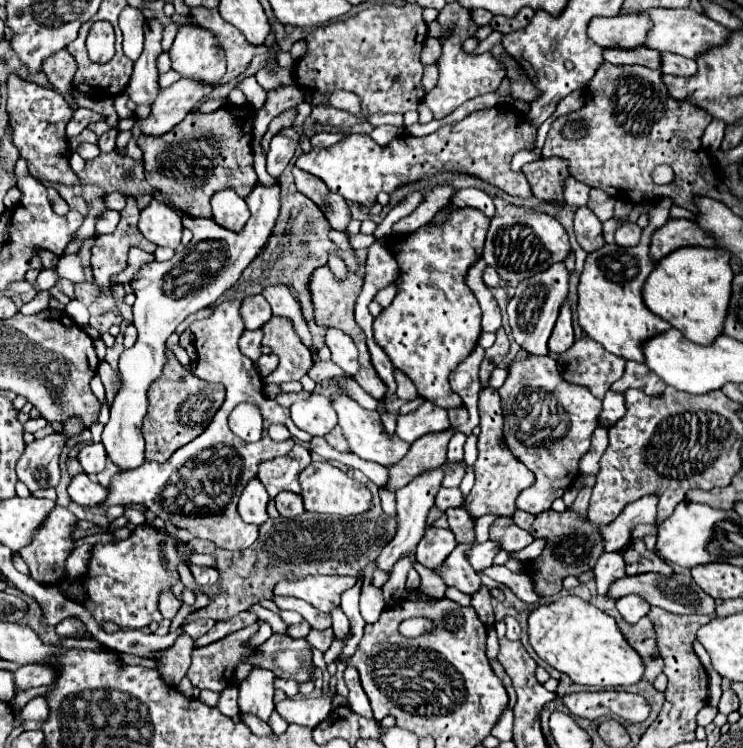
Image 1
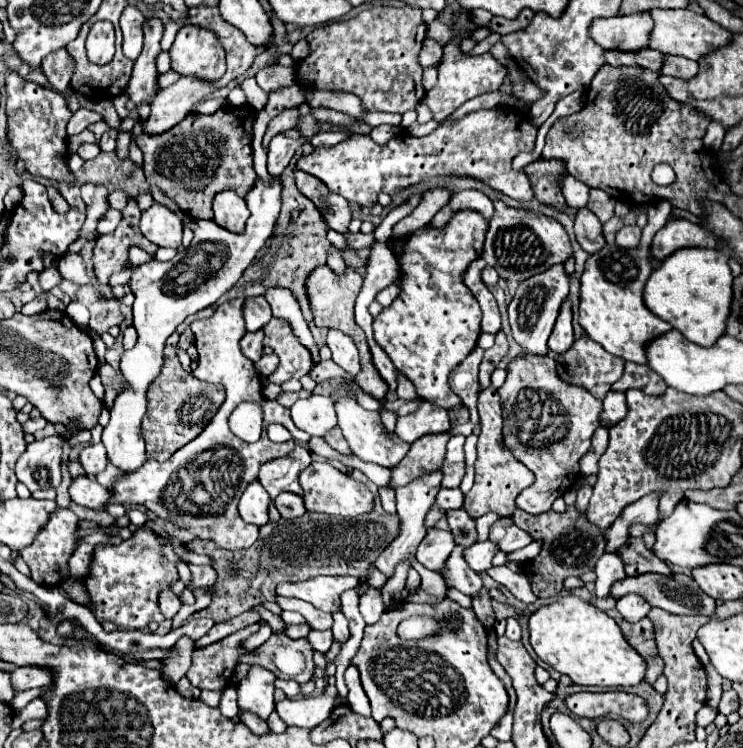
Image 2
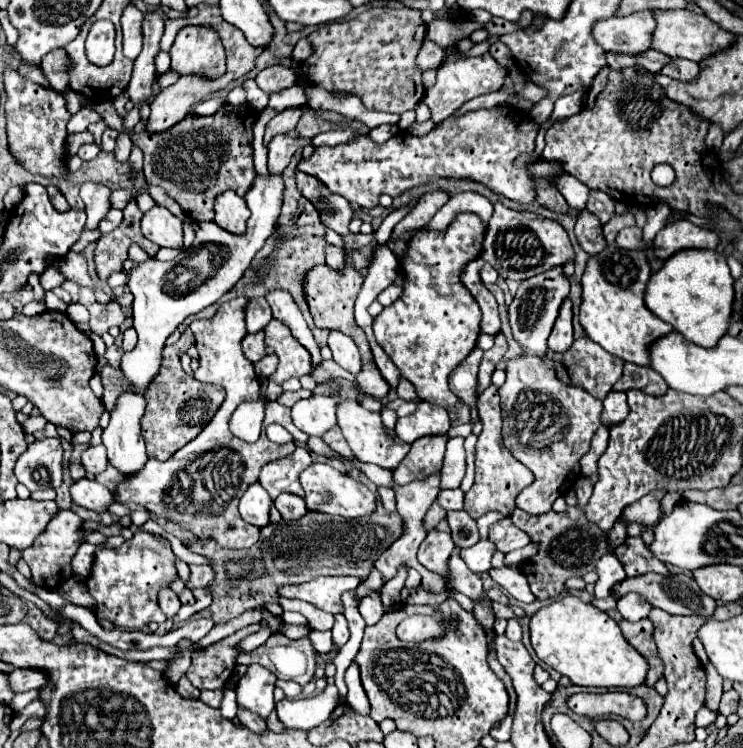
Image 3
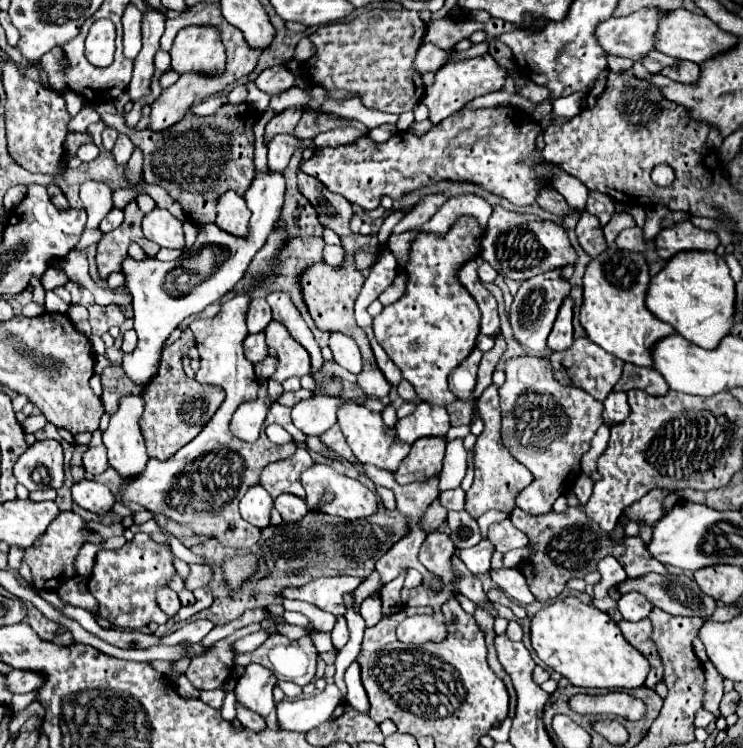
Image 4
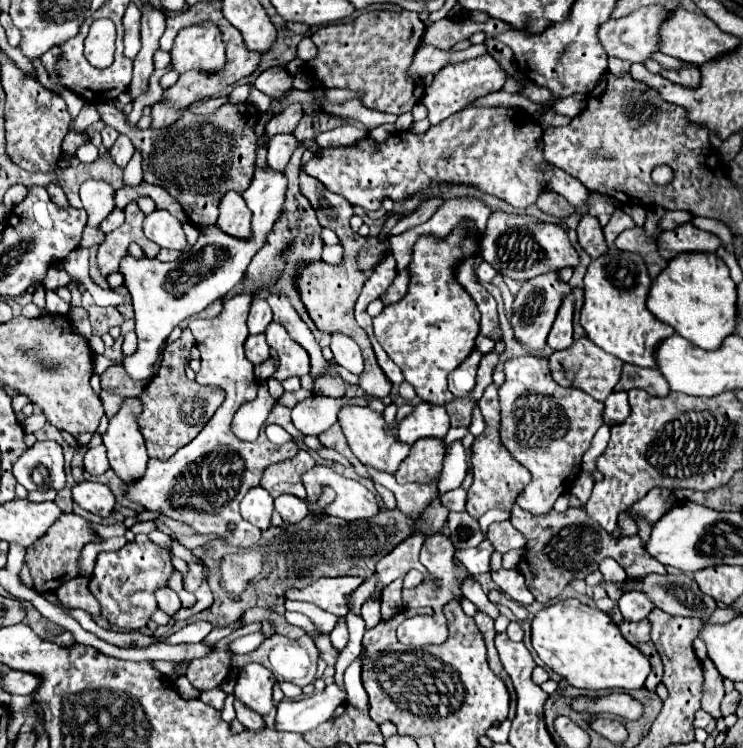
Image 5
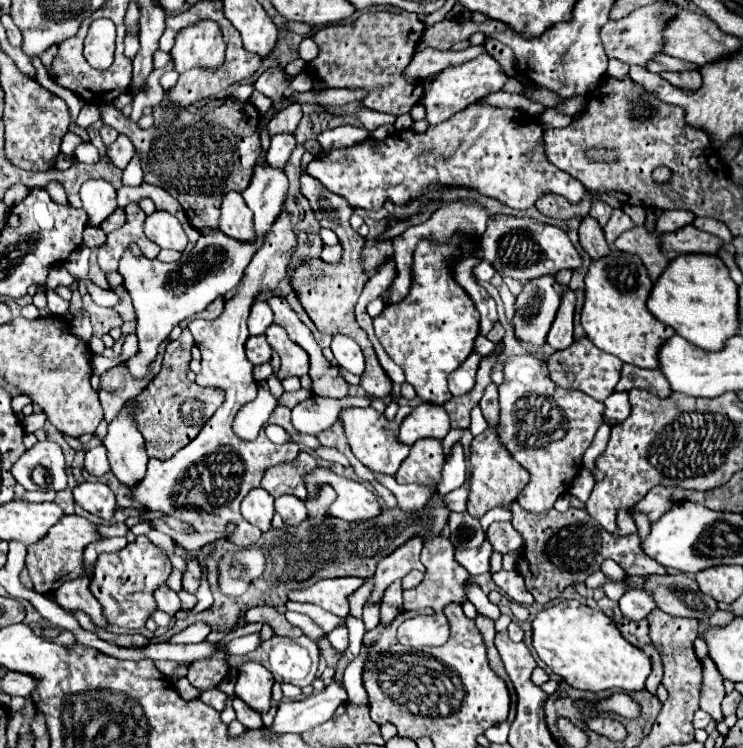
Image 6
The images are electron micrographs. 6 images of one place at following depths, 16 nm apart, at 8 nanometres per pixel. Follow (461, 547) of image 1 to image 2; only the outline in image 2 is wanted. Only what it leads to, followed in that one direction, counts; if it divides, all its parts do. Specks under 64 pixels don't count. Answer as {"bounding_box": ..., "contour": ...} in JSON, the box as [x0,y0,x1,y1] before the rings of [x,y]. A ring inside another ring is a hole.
{"bounding_box":[448,546,482,598],"contour":[[[456,546],[452,556],[448,558],[448,572],[452,572],[452,588],[460,590],[462,594],[470,598],[476,598],[482,592],[482,580],[476,572],[468,568],[468,564],[464,564],[464,558],[460,556],[462,550],[464,548]]]}

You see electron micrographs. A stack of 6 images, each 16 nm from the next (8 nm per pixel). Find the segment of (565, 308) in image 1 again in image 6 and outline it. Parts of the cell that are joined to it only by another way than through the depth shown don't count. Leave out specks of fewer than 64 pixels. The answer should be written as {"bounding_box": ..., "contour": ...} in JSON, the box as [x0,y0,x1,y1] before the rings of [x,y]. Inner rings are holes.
{"bounding_box":[548,290,576,350],"contour":[[[566,290],[560,298],[560,308],[548,332],[548,344],[554,350],[564,350],[574,342],[574,308],[576,308],[576,294],[574,290]]]}

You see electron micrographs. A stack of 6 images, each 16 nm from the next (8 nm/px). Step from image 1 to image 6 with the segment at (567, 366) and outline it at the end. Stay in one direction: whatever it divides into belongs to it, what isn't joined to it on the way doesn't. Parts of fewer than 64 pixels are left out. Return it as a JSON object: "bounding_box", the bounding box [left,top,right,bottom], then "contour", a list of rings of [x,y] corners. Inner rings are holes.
{"bounding_box":[546,338,622,402],"contour":[[[580,338],[570,348],[554,352],[552,356],[546,358],[546,364],[548,364],[548,376],[556,386],[564,390],[580,390],[596,398],[598,402],[604,402],[614,392],[614,386],[620,380],[620,368],[622,368],[620,358],[600,352],[600,348],[596,348],[588,338]]]}

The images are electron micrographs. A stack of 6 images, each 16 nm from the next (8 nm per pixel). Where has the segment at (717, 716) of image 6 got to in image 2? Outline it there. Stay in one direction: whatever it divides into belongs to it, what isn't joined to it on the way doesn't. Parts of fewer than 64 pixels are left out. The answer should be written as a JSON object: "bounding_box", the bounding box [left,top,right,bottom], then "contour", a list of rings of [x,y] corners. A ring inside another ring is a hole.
{"bounding_box":[706,666,722,710],"contour":[[[706,666],[706,676],[708,676],[706,706],[710,706],[710,708],[716,710],[718,702],[720,702],[720,696],[722,696],[722,678],[720,678],[720,674],[712,666]]]}

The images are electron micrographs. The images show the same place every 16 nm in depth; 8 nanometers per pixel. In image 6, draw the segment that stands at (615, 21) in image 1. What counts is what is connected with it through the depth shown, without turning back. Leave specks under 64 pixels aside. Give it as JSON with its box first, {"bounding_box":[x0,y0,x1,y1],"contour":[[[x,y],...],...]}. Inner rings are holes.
{"bounding_box":[600,2,680,68],"contour":[[[652,2],[648,6],[634,10],[626,18],[608,22],[600,32],[608,58],[616,58],[628,66],[644,66],[646,68],[646,64],[650,60],[654,60],[656,54],[664,54],[664,50],[662,50],[664,42],[666,42],[664,40],[664,24],[668,24],[672,18],[676,18],[678,12],[680,12],[680,6],[676,6],[676,4]]]}

